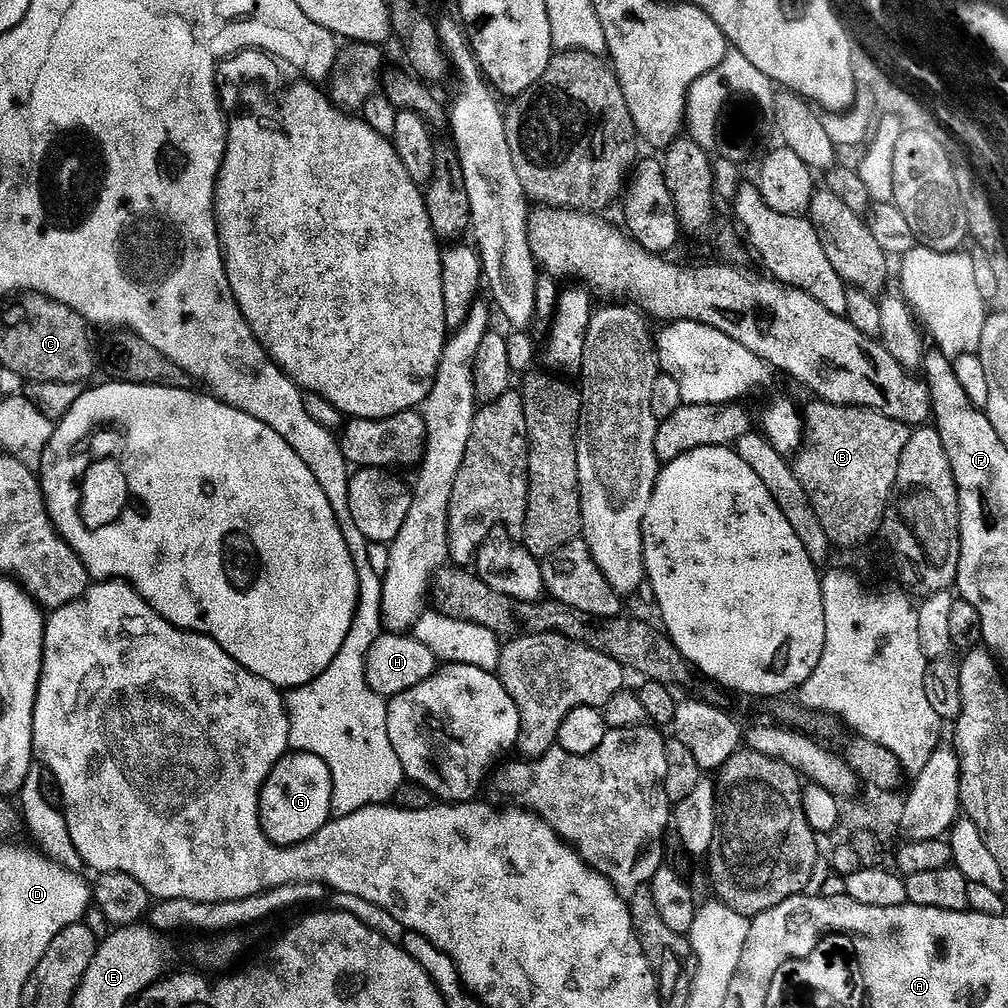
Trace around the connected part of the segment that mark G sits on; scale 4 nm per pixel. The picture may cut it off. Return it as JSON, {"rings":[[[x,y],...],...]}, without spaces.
{"rings":[[[289,751],[288,755],[276,763],[264,784],[264,789],[260,791],[260,823],[264,825],[264,833],[268,839],[280,848],[292,848],[295,844],[309,843],[329,827],[328,819],[333,819],[333,816],[332,775],[326,762],[309,752]]]}

